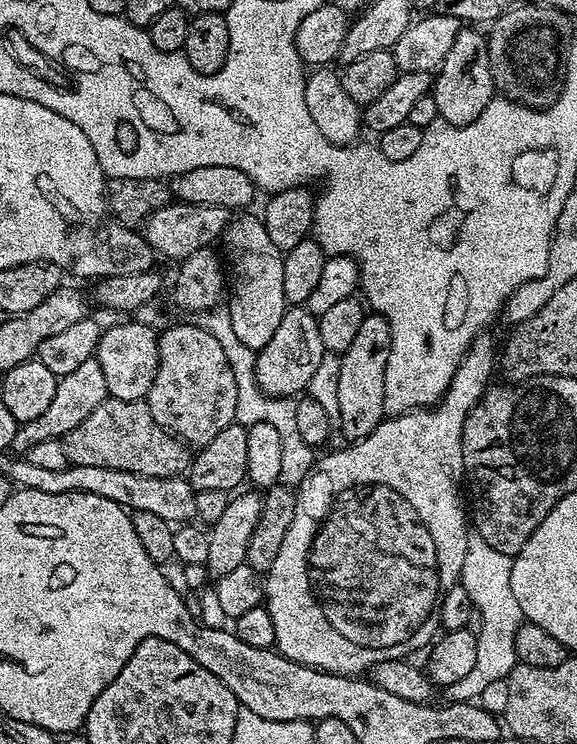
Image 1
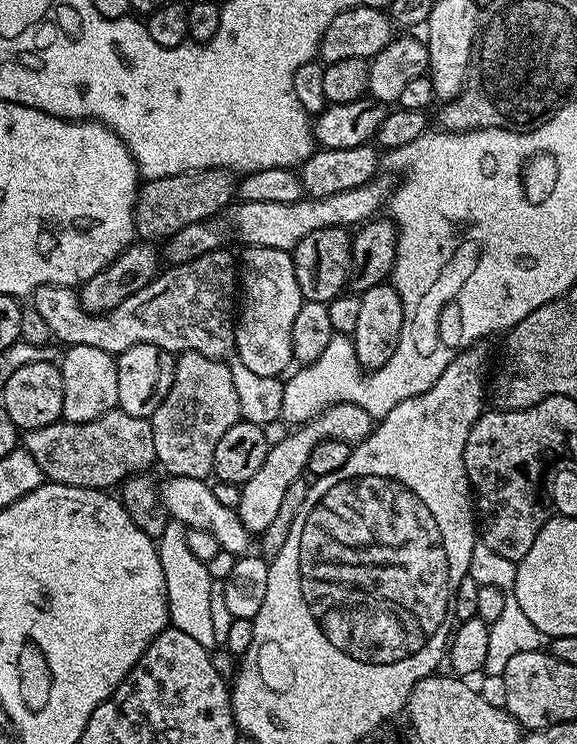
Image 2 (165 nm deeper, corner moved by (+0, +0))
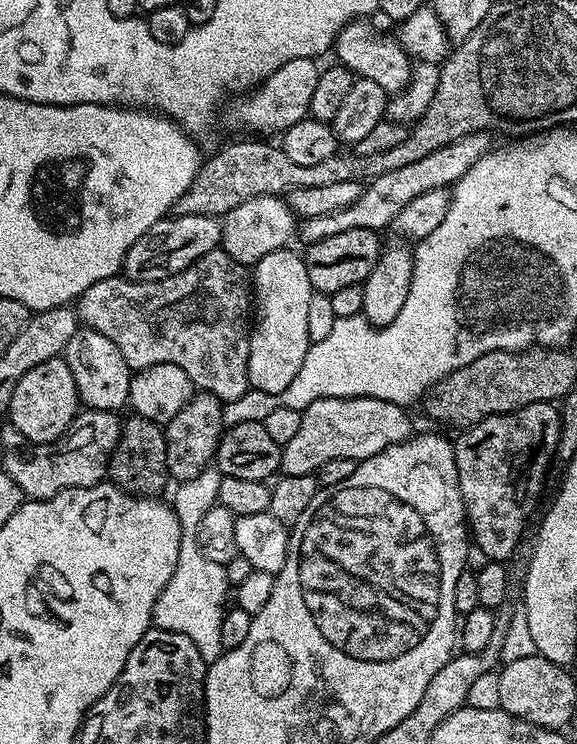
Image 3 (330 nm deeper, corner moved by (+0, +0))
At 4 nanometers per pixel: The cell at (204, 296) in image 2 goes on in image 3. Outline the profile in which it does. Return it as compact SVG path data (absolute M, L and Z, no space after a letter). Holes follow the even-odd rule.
M222 250L198 257L186 270L170 274L158 282L134 282L117 274L94 282L75 301L74 311L85 328L98 330L122 350L128 367L133 370L155 364L182 366L197 389L217 396L221 402L242 398L250 390L248 383L248 355L250 346L250 313L254 308L254 293L249 269L230 258Z

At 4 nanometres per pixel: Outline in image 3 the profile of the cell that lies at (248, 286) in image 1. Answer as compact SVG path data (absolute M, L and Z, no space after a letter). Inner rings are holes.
M291 247L274 250L274 254L266 254L251 269L252 291L254 293L254 319L250 324L248 345L248 383L257 392L266 394L278 394L294 382L298 370L302 367L303 360L308 353L309 338L306 323L306 313L310 307L310 298L313 290L310 286L310 278L306 274L306 262L299 251L292 252Z

